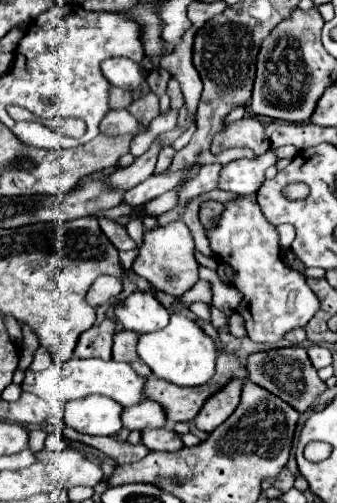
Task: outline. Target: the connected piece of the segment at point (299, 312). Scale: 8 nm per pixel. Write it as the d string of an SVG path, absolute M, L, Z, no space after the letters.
M246 196L236 202L226 202L226 210L214 230L208 232L210 246L218 260L224 260L236 272L236 288L244 294L238 312L244 316L248 336L260 344L274 344L292 328L306 326L306 322L320 308L318 298L310 290L305 278L294 278L294 270L280 260L280 244L274 226L264 218L256 196Z

